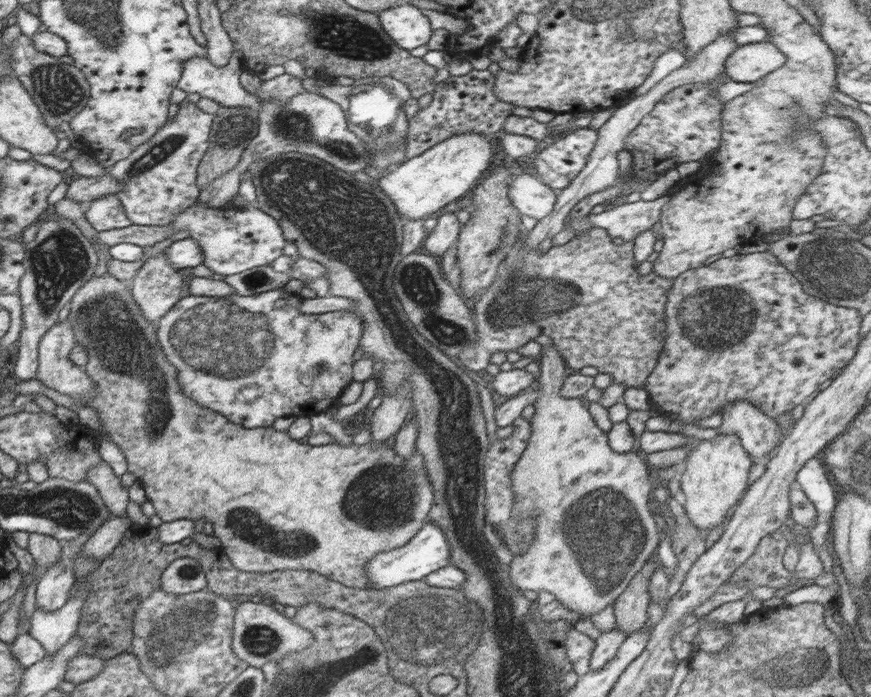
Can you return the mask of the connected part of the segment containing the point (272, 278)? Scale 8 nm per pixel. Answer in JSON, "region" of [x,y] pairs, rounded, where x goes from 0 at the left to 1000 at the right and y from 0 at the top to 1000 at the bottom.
{"region":[[[296,382],[274,393],[253,396],[253,403],[269,413],[274,425],[300,423],[301,419],[323,416],[333,402],[331,389],[317,390],[311,382]]]}

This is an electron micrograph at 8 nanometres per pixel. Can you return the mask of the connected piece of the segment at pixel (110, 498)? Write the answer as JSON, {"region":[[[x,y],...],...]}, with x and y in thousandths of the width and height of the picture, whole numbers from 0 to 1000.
{"region":[[[116,660],[100,679],[100,689],[106,693],[118,713],[119,723],[129,739],[141,742],[148,717],[148,700],[140,696],[140,689],[131,680],[123,663]]]}

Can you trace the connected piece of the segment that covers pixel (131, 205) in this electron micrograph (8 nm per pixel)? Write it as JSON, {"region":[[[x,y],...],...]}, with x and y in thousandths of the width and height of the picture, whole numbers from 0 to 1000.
{"region":[[[211,142],[191,184],[185,184],[175,199],[170,199],[145,228],[130,235],[124,244],[131,258],[141,264],[132,280],[153,321],[193,323],[206,304],[227,290],[225,241],[228,240],[230,227],[238,221],[247,166],[233,161],[225,154],[225,148]]]}

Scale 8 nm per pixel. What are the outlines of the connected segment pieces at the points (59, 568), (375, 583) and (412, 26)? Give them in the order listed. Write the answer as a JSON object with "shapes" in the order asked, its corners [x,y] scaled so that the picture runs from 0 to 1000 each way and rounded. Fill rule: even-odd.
{"shapes":[[[[92,766],[90,772],[71,779],[70,802],[46,826],[40,851],[42,872],[67,875],[79,859],[87,835],[84,806],[88,792],[102,773],[102,768]]],[[[489,749],[483,760],[468,779],[435,792],[420,808],[419,819],[426,844],[442,845],[468,834],[487,832],[495,821],[514,812],[518,806],[515,778],[511,776],[510,763],[498,752]]],[[[471,4],[443,13],[434,22],[439,40],[463,72],[471,73],[490,63],[496,52],[493,27]]]]}

